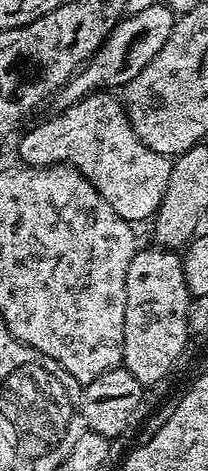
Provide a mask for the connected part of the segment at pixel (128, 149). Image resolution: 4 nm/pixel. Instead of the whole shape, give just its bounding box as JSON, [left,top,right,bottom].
[17,90,171,221]

